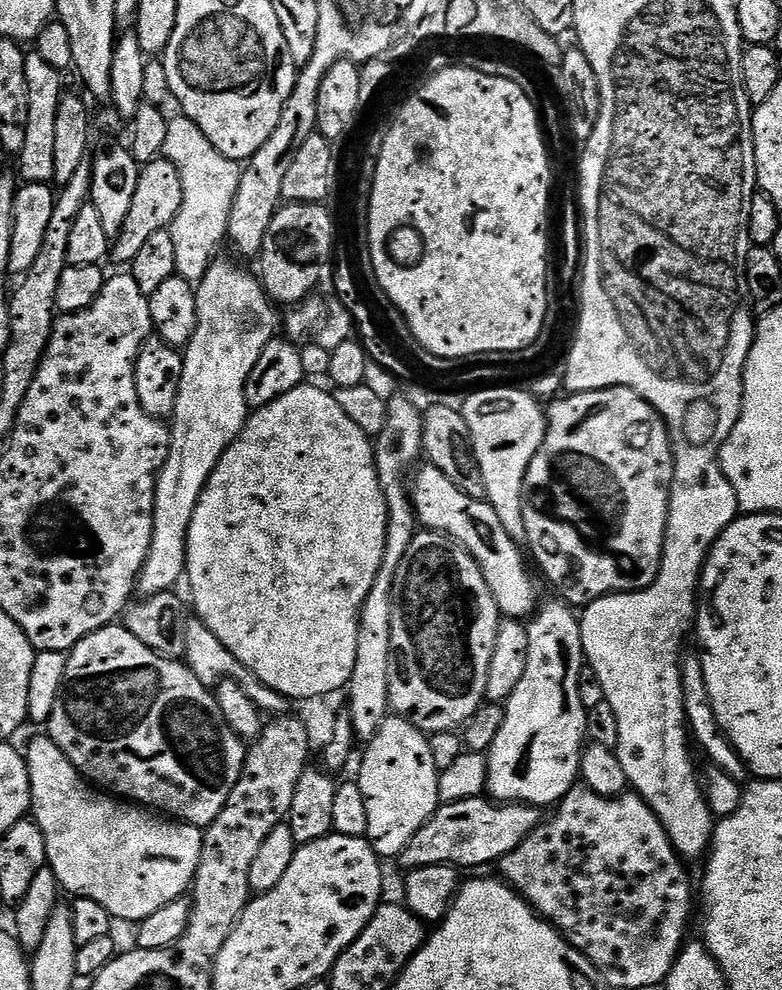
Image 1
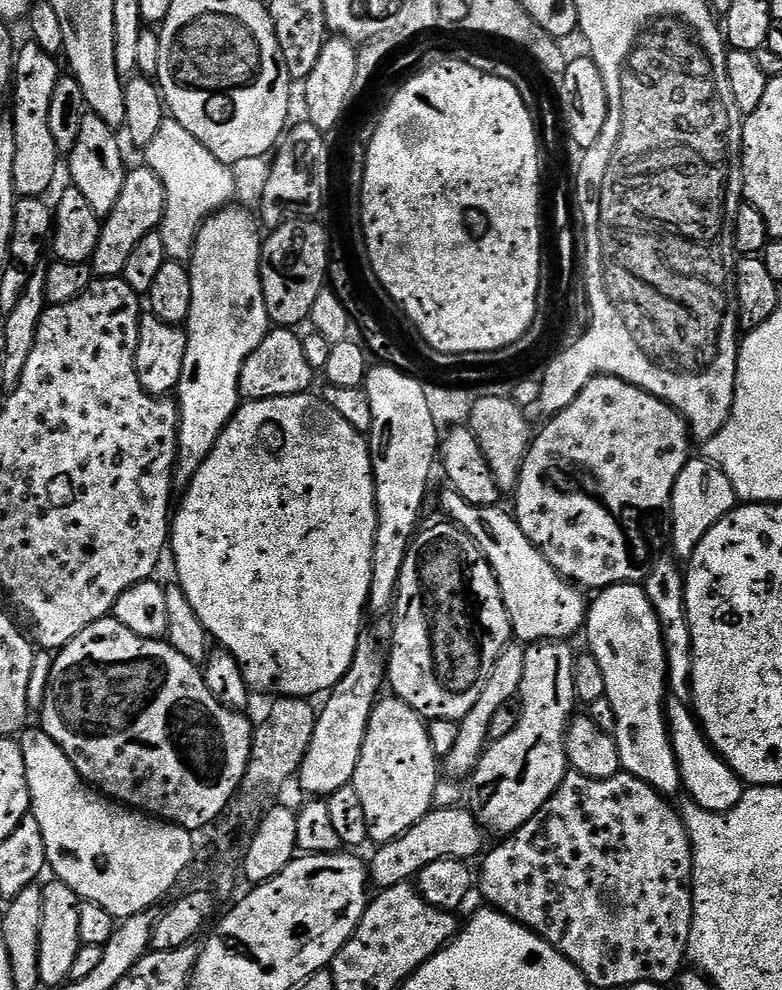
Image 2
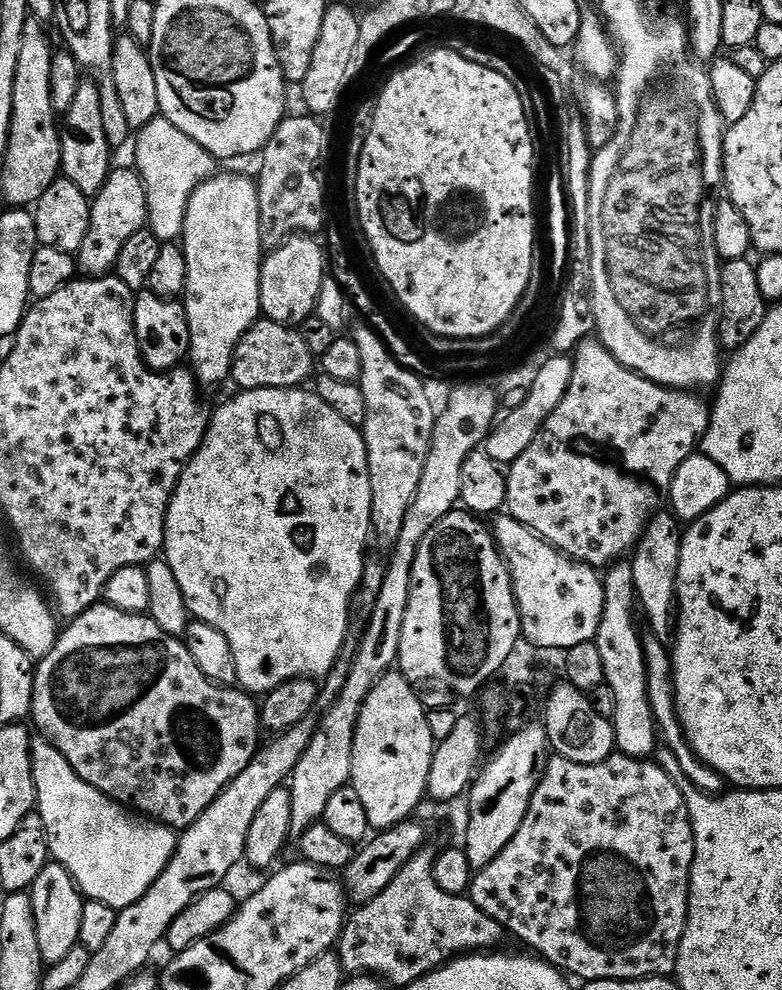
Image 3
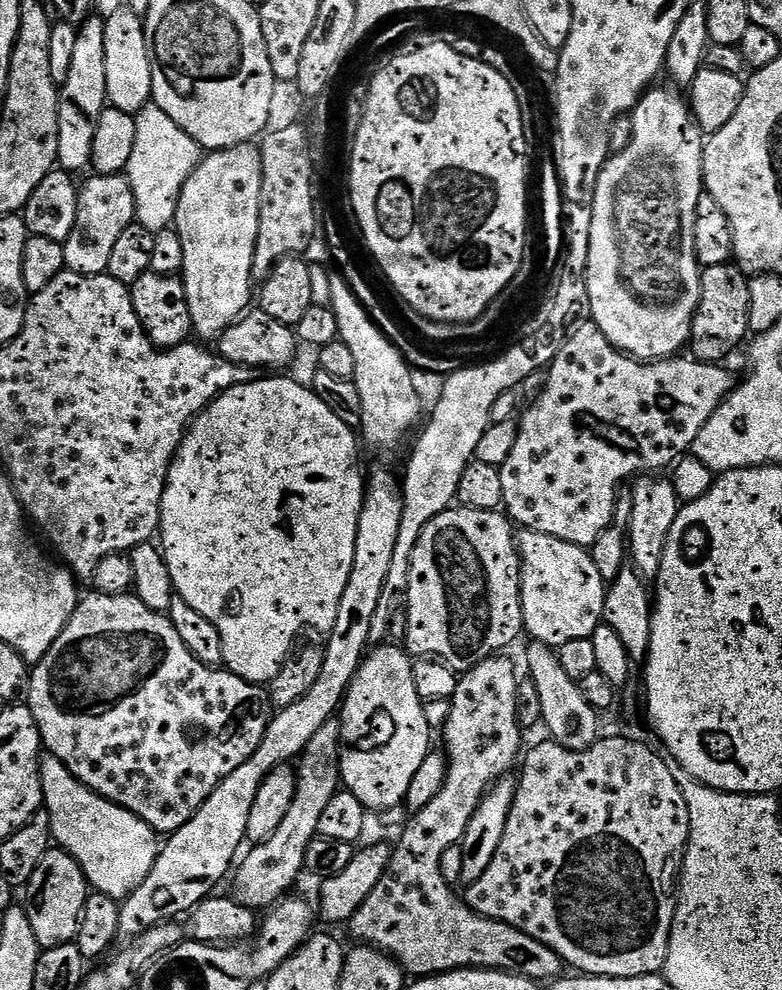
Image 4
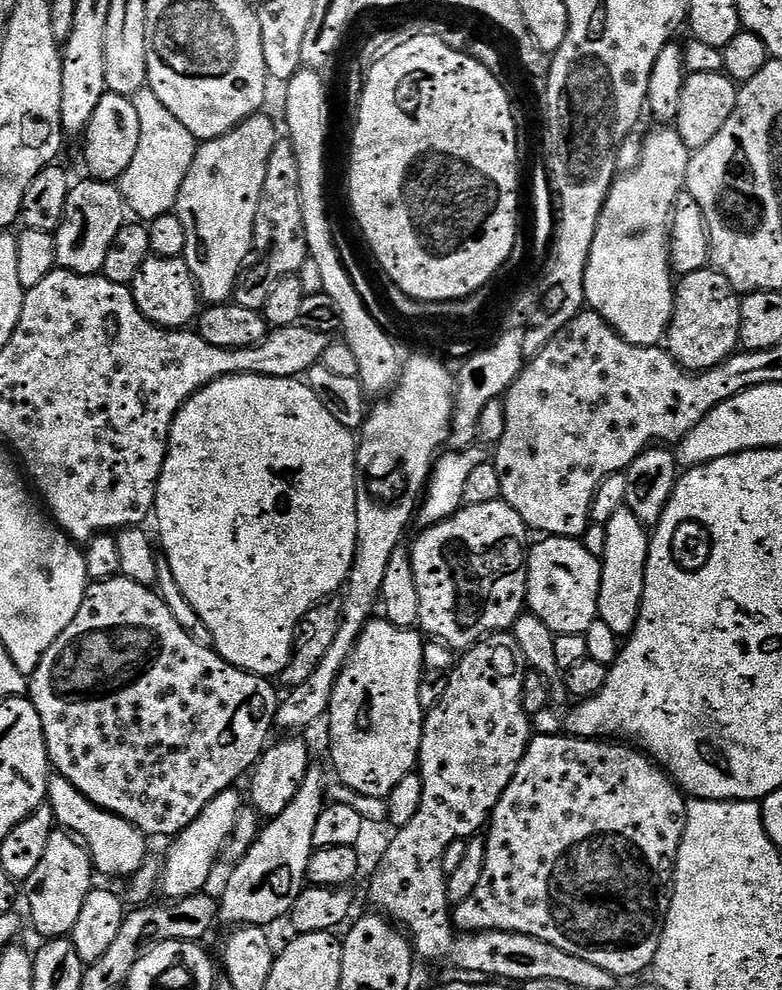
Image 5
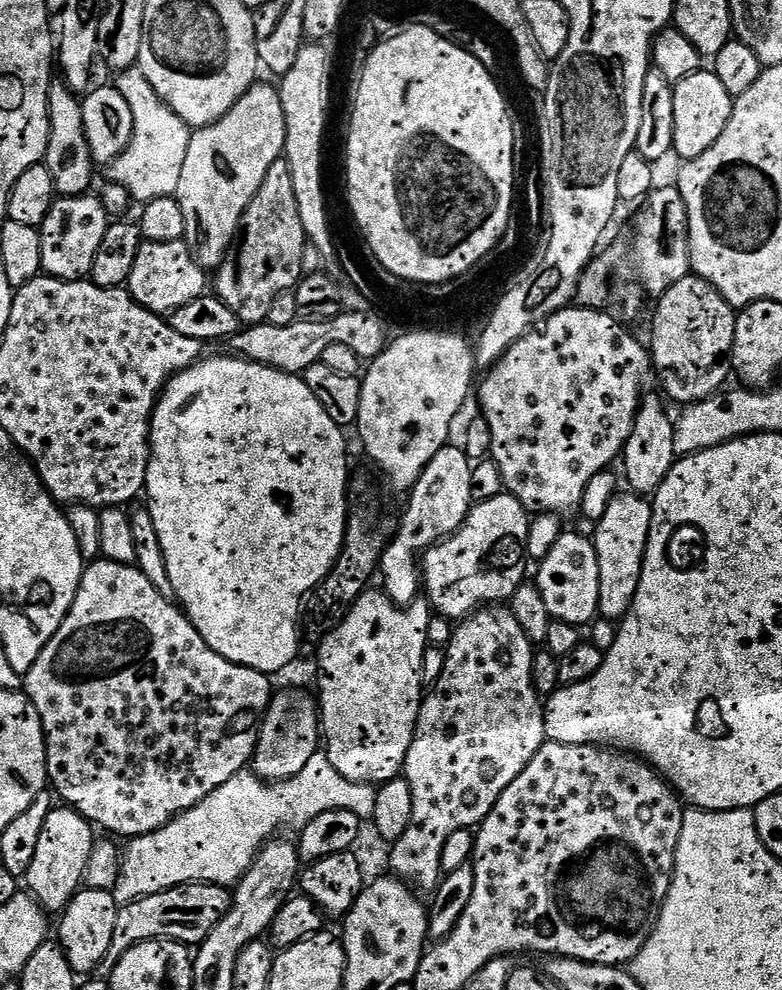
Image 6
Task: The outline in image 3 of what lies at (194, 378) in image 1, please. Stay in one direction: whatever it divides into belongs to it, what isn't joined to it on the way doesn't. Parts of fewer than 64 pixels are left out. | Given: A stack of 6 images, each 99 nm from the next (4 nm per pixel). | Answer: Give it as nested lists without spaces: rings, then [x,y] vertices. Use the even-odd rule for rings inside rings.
[[[222,172],[213,174],[208,180],[203,180],[194,190],[194,194],[190,198],[190,202],[186,208],[184,234],[182,237],[182,247],[184,249],[184,257],[186,258],[186,286],[184,287],[182,303],[186,310],[186,318],[190,322],[190,350],[188,351],[188,360],[197,381],[204,386],[207,386],[207,384],[220,384],[223,380],[227,381],[231,377],[234,350],[238,346],[238,342],[242,342],[242,334],[246,334],[246,330],[250,330],[250,326],[254,326],[262,316],[260,310],[260,265],[262,263],[262,249],[260,246],[260,211],[258,210],[256,180],[253,177],[239,176],[236,172]]]

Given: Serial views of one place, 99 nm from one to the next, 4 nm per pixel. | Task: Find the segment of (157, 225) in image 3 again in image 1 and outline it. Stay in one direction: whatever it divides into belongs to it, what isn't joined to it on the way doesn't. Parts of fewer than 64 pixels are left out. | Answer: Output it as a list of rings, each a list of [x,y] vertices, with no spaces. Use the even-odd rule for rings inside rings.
[[[183,114],[169,119],[162,156],[172,163],[174,170],[178,170],[178,178],[182,178],[182,210],[178,210],[172,227],[168,229],[170,238],[174,240],[176,275],[195,286],[200,283],[204,271],[217,259],[216,247],[225,243],[242,168],[237,161],[226,158],[226,154],[215,148],[210,138],[198,130],[195,122]]]

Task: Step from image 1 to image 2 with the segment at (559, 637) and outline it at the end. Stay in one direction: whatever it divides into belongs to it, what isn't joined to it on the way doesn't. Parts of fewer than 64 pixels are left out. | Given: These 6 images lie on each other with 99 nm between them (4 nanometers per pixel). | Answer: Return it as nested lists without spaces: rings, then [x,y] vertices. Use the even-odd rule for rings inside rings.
[[[558,640],[532,642],[525,647],[526,670],[518,703],[518,726],[506,738],[493,740],[480,755],[478,766],[466,784],[466,807],[485,833],[507,838],[519,830],[558,790],[569,772],[564,749],[564,729],[578,701],[574,694],[574,662],[571,643]]]

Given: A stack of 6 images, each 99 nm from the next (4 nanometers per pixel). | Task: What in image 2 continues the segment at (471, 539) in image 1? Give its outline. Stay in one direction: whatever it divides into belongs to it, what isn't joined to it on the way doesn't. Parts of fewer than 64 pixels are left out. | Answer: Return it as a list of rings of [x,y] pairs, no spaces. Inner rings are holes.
[[[444,490],[440,496],[440,508],[445,512],[451,523],[457,524],[482,550],[486,562],[494,570],[494,578],[498,578],[498,586],[502,590],[502,602],[508,611],[508,617],[512,623],[512,635],[520,642],[543,642],[545,640],[567,641],[576,631],[585,627],[588,619],[589,601],[584,600],[585,593],[572,581],[564,579],[546,562],[546,558],[522,534],[522,526],[518,526],[515,515],[511,511],[503,512],[503,507],[487,508],[486,506],[474,506],[468,504],[462,494],[451,490]]]

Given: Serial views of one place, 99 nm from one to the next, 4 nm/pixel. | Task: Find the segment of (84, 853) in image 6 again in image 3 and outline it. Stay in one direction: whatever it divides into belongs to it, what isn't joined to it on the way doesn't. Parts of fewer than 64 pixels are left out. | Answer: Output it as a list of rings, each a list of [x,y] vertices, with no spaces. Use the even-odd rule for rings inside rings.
[[[55,862],[47,864],[42,874],[34,878],[30,895],[34,906],[34,926],[38,930],[40,957],[48,966],[62,962],[62,958],[66,958],[66,954],[70,954],[70,950],[79,945],[85,897],[72,875],[61,864]]]

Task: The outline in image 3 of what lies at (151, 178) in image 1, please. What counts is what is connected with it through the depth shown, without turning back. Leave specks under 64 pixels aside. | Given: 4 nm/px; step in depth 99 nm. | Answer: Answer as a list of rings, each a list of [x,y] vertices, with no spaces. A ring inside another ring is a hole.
[[[113,167],[97,196],[91,197],[90,230],[82,242],[80,251],[75,253],[79,275],[84,278],[99,278],[109,275],[118,262],[118,253],[132,235],[145,231],[148,223],[146,186],[135,167]]]

